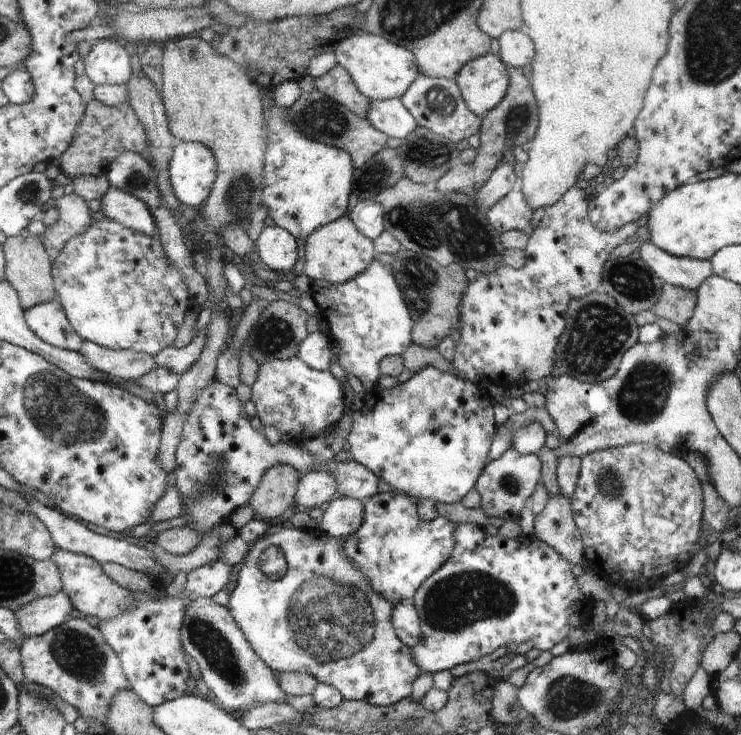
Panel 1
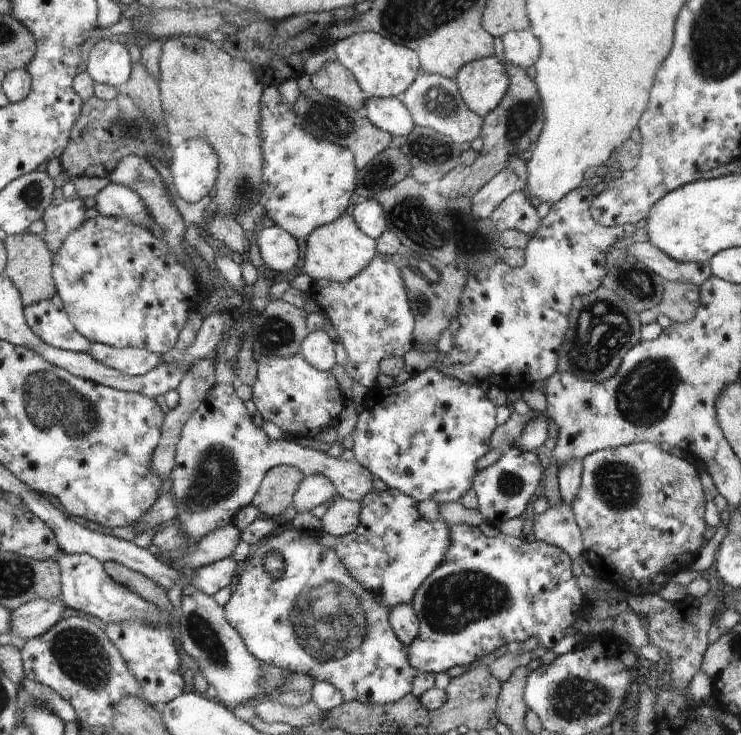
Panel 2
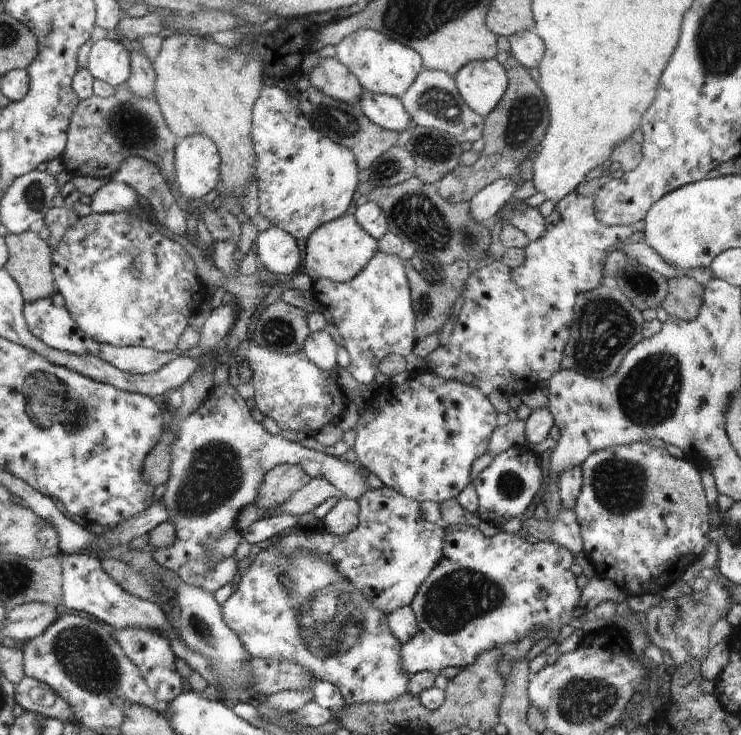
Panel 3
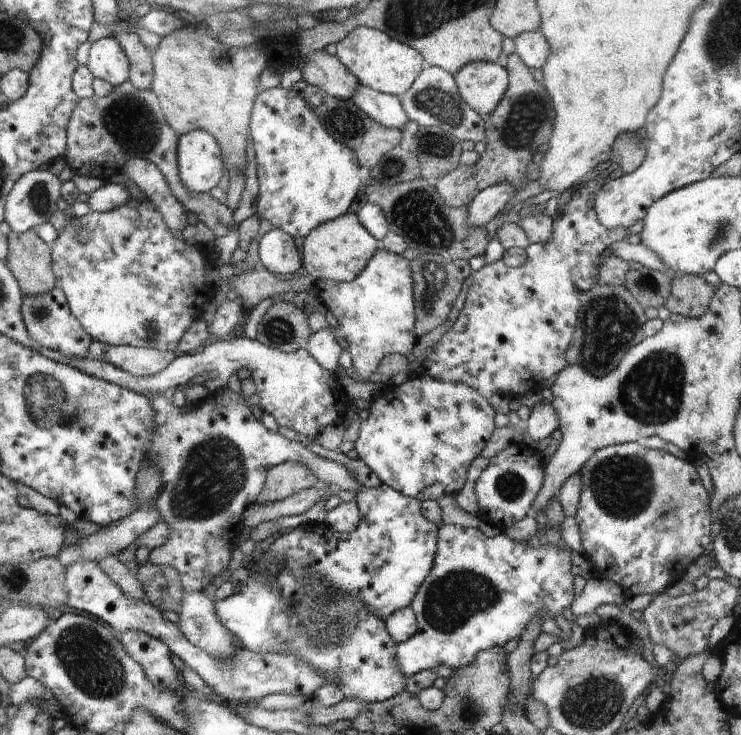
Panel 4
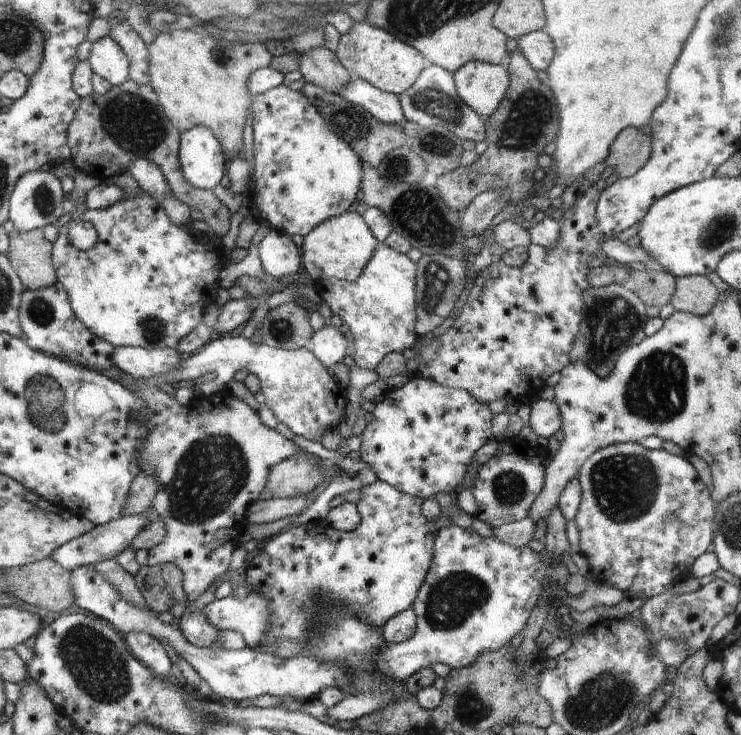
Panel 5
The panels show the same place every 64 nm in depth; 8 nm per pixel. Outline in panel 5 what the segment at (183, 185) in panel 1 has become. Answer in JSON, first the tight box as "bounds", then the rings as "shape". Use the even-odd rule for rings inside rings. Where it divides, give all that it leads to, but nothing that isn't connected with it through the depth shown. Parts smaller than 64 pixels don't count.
{"bounds":[181,126,226,190],"shape":[[[205,126],[192,127],[181,136],[182,172],[194,188],[213,190],[226,174],[221,141]]]}

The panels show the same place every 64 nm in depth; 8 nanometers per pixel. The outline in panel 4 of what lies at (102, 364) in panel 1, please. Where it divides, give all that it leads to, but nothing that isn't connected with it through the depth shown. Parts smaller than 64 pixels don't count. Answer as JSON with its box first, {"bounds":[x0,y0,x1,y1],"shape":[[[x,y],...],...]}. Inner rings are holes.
{"bounds":[109,345,178,376],"shape":[[[110,345],[109,360],[119,369],[136,376],[152,376],[164,371],[178,357],[175,351]]]}

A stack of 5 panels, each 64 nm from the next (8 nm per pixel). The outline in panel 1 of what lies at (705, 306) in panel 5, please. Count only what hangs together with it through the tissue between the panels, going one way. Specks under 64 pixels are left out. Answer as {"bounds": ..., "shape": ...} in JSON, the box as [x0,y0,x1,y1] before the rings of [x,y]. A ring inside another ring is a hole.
{"bounds":[653,283,697,327],"shape":[[[664,283],[658,302],[653,307],[656,318],[662,318],[683,327],[693,319],[697,307],[697,292]]]}

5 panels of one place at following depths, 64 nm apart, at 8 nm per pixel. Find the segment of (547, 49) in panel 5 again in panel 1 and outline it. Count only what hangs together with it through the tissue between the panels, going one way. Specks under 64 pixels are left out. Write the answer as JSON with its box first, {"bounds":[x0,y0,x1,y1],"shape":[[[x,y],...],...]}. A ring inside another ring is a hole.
{"bounds":[499,29,536,68],"shape":[[[525,29],[521,31],[507,31],[499,40],[500,57],[505,64],[510,67],[524,68],[527,64],[532,64],[536,54],[536,46],[530,40]]]}

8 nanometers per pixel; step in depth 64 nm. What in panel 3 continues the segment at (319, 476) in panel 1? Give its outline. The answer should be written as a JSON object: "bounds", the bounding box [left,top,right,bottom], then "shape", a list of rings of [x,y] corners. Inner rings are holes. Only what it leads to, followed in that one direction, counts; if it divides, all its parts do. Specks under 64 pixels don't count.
{"bounds":[238,478,348,531],"shape":[[[316,478],[310,479],[300,491],[297,492],[284,506],[278,507],[277,510],[268,512],[267,510],[258,508],[256,505],[246,507],[238,519],[238,530],[243,531],[257,520],[263,519],[272,514],[286,515],[305,515],[312,513],[318,505],[324,505],[328,498],[337,497],[340,499],[348,499],[344,492],[340,492],[334,484],[330,484],[326,479]]]}

